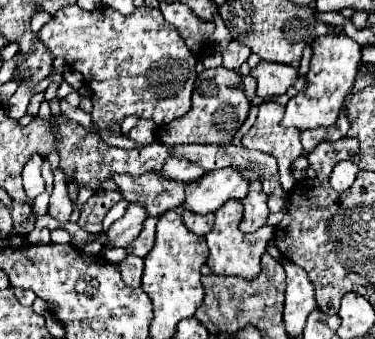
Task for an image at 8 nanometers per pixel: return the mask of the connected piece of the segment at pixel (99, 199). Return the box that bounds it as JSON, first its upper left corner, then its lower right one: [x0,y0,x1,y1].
[79,192,121,234]

